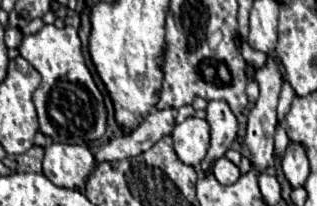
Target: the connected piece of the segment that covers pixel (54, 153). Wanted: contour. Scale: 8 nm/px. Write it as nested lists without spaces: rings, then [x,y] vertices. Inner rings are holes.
[[[55,142],[45,148],[43,174],[61,188],[83,190],[93,168],[95,158],[87,146]]]

